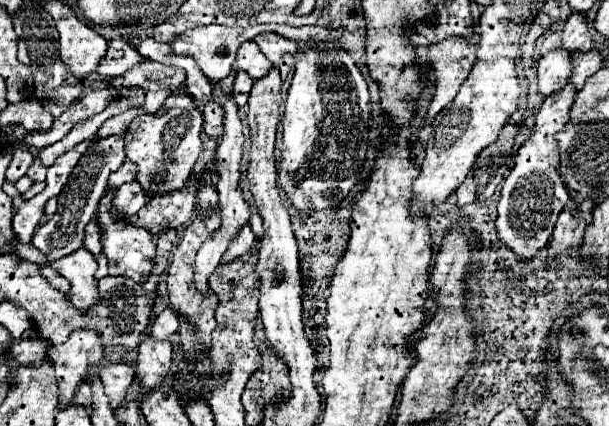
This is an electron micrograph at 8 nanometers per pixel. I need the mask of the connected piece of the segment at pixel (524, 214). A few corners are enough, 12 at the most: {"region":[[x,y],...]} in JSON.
{"region":[[568,83],[544,99],[502,185],[498,239],[518,259],[550,241],[570,199],[554,137]]}

